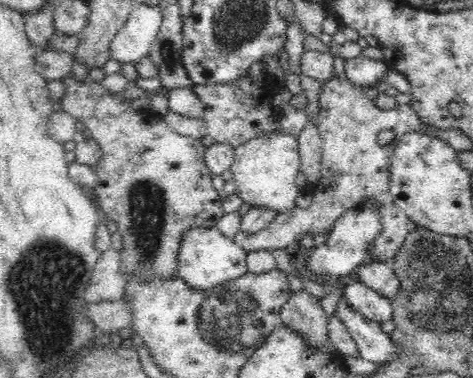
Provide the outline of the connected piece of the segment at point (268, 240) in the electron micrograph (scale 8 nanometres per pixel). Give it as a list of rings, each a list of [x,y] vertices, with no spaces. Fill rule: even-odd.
[[[345,74],[333,77],[323,86],[319,98],[318,129],[322,138],[321,177],[313,184],[312,203],[305,208],[295,207],[293,210],[278,214],[267,228],[257,234],[235,234],[235,241],[247,252],[256,250],[289,249],[294,250],[305,232],[309,236],[329,234],[335,222],[347,212],[359,208],[363,202],[372,202],[380,216],[381,228],[377,236],[367,245],[366,258],[375,262],[392,264],[404,246],[409,234],[421,228],[409,219],[391,196],[392,157],[395,146],[378,143],[377,135],[383,130],[395,130],[398,142],[409,132],[421,133],[427,128],[422,124],[417,113],[410,104],[398,104],[393,110],[383,110],[376,102],[365,95],[364,88],[357,87],[349,81]]]

